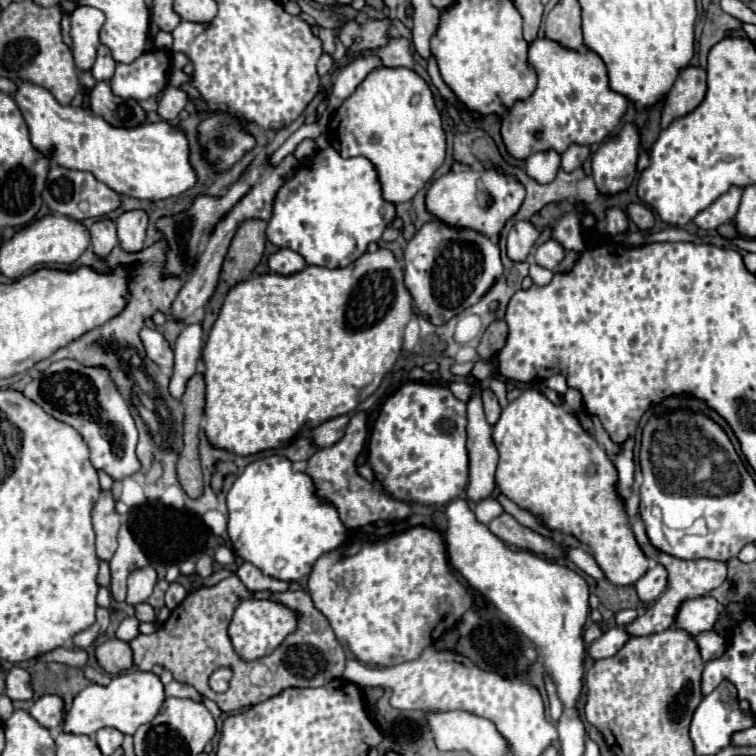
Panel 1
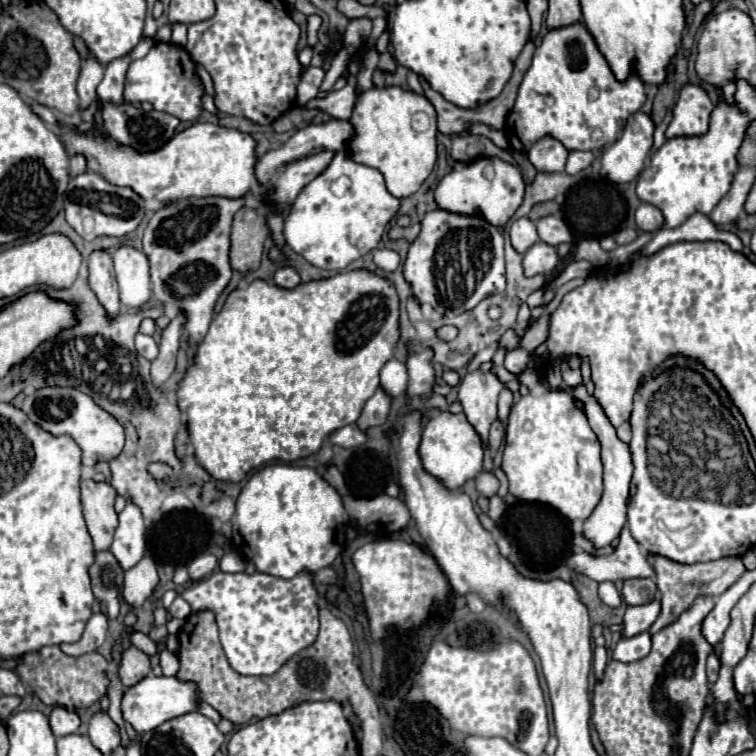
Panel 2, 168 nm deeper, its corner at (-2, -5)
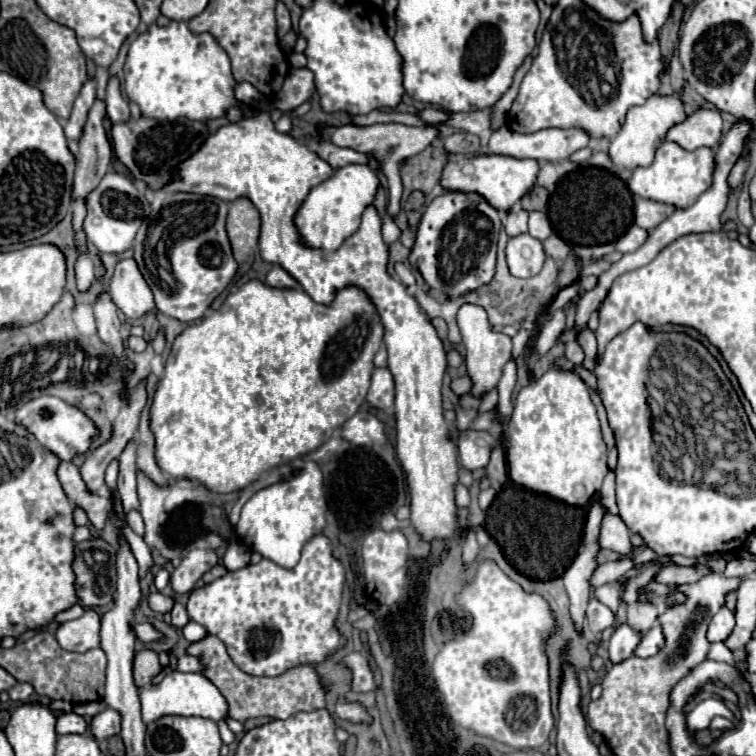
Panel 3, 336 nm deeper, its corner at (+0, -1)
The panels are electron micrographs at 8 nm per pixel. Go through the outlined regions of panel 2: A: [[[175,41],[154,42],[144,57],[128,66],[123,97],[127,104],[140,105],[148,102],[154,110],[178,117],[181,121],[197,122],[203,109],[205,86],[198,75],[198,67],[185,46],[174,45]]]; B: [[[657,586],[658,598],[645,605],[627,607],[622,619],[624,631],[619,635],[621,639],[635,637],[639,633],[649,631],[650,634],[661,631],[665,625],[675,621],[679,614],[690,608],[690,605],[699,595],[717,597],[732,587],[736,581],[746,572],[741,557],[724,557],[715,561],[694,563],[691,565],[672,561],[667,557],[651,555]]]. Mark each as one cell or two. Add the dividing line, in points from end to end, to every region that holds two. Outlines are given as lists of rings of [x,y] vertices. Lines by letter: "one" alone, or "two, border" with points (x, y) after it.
A: one
B: two, border (658, 596), (660, 611), (649, 630)

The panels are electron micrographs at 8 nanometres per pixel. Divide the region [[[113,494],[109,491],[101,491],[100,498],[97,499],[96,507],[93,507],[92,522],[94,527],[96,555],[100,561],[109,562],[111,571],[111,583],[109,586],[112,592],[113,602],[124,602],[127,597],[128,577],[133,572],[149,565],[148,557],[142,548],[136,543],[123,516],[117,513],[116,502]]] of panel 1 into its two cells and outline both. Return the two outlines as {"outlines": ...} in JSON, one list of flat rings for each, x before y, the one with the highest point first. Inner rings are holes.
{"outlines":[[[101,491,92,512,96,555,100,561,109,563,116,553,117,537,124,523,123,516,117,513,116,502,112,495,109,491]],[[124,521,117,537,117,549,110,560,111,583,113,602,124,602,127,597,128,577,133,572,148,566,148,557,142,548,136,543,127,523]]]}

